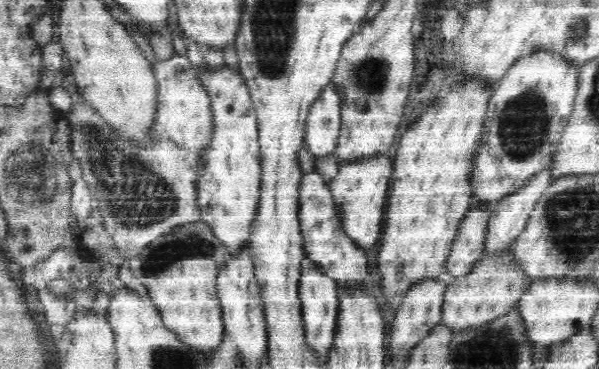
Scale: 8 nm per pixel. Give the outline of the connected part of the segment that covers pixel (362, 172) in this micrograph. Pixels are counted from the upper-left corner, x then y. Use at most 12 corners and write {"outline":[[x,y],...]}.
{"outline":[[386,155],[342,163],[327,184],[360,249],[382,235],[392,169]]}

